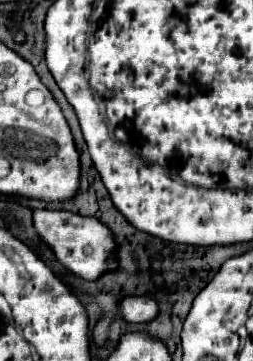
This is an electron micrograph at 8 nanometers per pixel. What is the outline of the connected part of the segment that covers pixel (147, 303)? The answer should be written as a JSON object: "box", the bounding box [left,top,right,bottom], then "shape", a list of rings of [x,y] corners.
{"box":[118,295,158,323],"shape":[[[130,295],[130,297],[120,299],[118,307],[120,307],[122,317],[130,323],[148,323],[150,319],[154,319],[158,315],[158,305],[150,297]]]}

